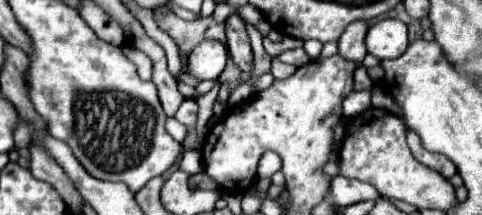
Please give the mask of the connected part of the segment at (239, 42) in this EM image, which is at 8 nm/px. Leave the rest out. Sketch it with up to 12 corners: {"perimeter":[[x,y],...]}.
{"perimeter":[[227,20],[227,48],[243,74],[253,74],[245,22]]}

